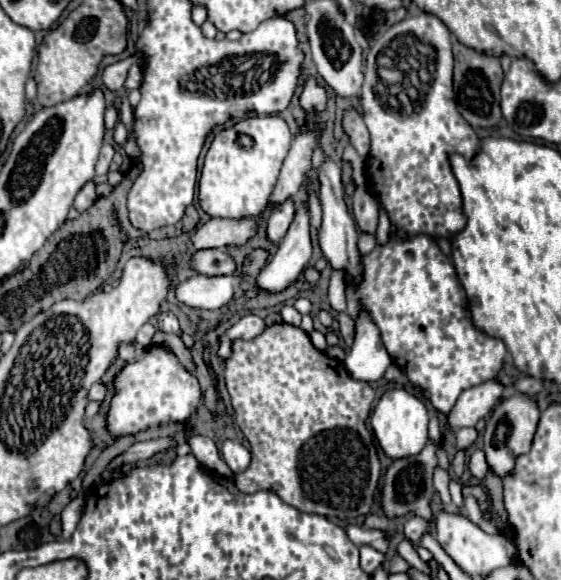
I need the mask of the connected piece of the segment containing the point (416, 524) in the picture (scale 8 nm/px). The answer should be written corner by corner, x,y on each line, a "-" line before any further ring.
412,516
412,518
408,518
406,524
404,524
404,536
406,536
412,544
418,544
420,538
426,534
428,526
430,526
428,520
424,520
424,518
420,518
420,516

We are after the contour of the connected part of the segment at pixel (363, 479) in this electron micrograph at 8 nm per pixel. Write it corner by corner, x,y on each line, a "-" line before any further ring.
282,322
268,326
252,340
234,342
232,358
226,364
226,386
236,422
252,450
248,470
232,476
240,492
270,490
300,512
320,514
332,522
348,522
368,514
380,480
378,450
366,428
374,402
374,390
368,382
354,380
340,360
316,350
302,328

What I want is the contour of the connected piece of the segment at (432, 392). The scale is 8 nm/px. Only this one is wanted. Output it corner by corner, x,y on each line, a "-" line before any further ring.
392,230
388,244
376,246
362,262
364,280
358,288
346,290
346,312
352,318
362,308
372,314
394,364
428,394
438,412
448,414
464,390
492,380
500,372
506,354
504,342
474,326
456,270
430,236
402,240

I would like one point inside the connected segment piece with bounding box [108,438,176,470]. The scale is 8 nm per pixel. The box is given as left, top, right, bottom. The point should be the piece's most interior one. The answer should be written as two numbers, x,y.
139,450

